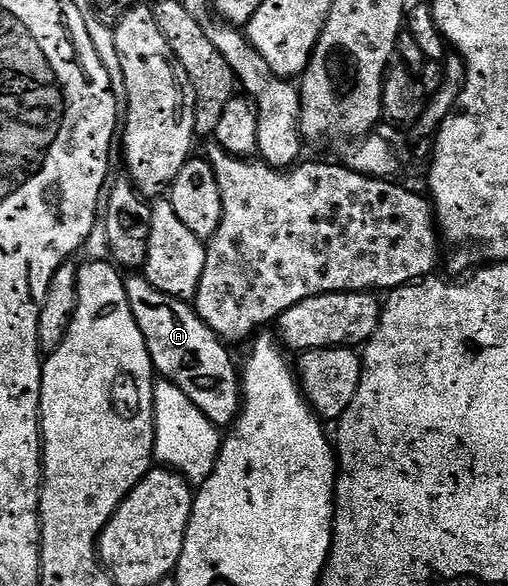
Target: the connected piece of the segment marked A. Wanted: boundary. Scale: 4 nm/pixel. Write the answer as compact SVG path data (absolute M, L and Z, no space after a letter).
M145 275L127 276L125 283L128 307L132 307L132 315L140 327L140 335L144 335L144 343L148 347L148 355L154 364L155 374L161 380L170 381L176 387L180 387L180 391L184 391L184 395L188 395L188 399L192 399L192 403L196 403L196 407L200 407L200 411L213 425L233 426L240 412L240 377L236 372L236 365L234 369L234 361L230 358L229 351L226 350L229 349L227 342L217 337L200 320L189 300L173 297L152 287L152 283Z

